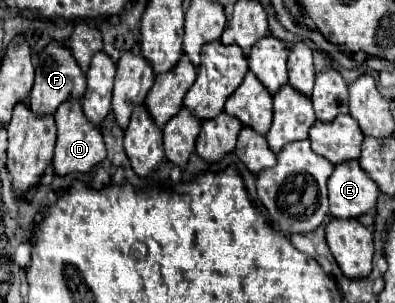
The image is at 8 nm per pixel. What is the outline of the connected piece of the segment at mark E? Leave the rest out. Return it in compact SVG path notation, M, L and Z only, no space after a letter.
M357 160L335 166L329 178L329 204L333 218L359 218L377 202L377 186L361 172Z

